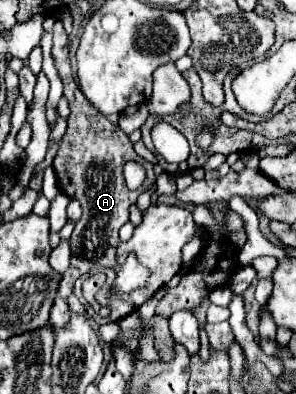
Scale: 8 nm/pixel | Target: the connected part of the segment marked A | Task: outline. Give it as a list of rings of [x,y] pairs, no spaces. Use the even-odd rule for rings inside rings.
[[[57,19],[53,25],[53,59],[55,59],[57,71],[63,79],[71,117],[75,117],[75,121],[69,121],[65,147],[61,147],[57,151],[57,155],[53,159],[53,169],[55,169],[61,193],[65,193],[69,199],[79,201],[81,209],[83,209],[83,215],[77,221],[77,225],[69,237],[71,265],[59,281],[59,297],[63,297],[63,299],[67,299],[73,293],[75,279],[81,277],[83,273],[89,273],[91,269],[95,269],[95,265],[105,265],[105,263],[117,265],[115,251],[119,245],[119,229],[125,221],[129,221],[131,203],[135,203],[137,197],[155,181],[153,165],[147,163],[145,159],[141,159],[133,151],[129,137],[119,129],[119,125],[111,123],[105,115],[93,111],[89,107],[89,103],[85,101],[85,97],[79,91],[79,87],[73,79],[73,73],[71,73],[67,43],[69,43],[69,37],[63,31],[63,23]],[[127,161],[135,161],[135,163],[143,165],[147,171],[147,179],[145,179],[143,187],[139,187],[135,191],[131,191],[123,179],[123,165]]]

